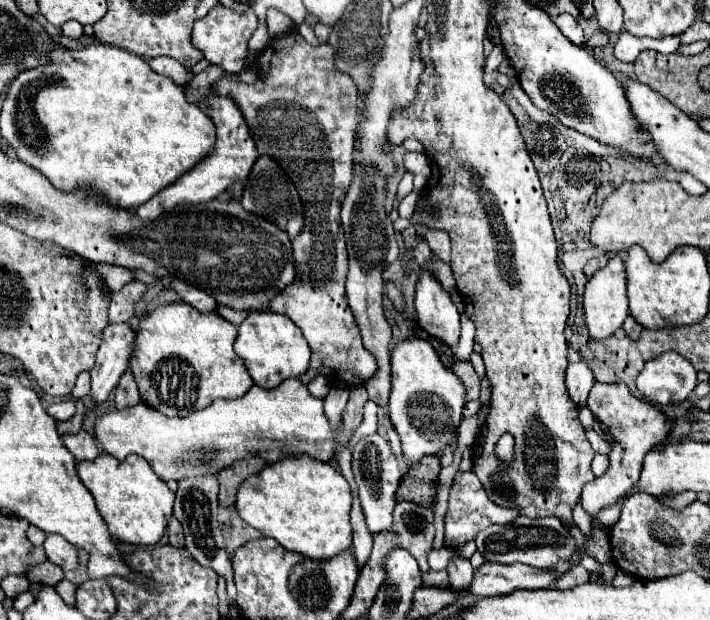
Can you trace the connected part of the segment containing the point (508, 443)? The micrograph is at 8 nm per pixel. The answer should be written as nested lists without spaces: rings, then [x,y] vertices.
[[[505,433],[495,445],[495,455],[497,455],[499,463],[503,463],[503,465],[511,465],[513,463],[513,447],[515,447],[513,439],[515,437],[511,433]]]

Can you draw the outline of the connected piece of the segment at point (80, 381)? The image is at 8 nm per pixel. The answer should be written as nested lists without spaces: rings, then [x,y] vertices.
[[[85,371],[85,373],[81,373],[79,377],[77,377],[77,385],[75,385],[75,391],[73,391],[73,397],[85,397],[87,395],[87,391],[89,391],[89,373]]]

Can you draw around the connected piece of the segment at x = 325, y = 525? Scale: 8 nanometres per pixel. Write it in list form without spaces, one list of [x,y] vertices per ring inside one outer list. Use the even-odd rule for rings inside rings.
[[[299,455],[279,459],[277,463],[265,465],[257,475],[247,477],[237,489],[235,509],[243,521],[261,531],[261,535],[277,539],[287,551],[301,553],[309,559],[329,559],[351,547],[351,501],[353,497],[349,491],[349,483],[331,463],[313,459],[311,455]]]

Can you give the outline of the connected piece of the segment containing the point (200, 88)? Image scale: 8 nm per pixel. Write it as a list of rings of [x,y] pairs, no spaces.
[[[211,65],[203,73],[195,75],[191,79],[187,91],[185,91],[189,103],[197,103],[199,97],[201,97],[201,99],[207,99],[207,103],[213,109],[211,111],[211,119],[213,119],[213,123],[217,127],[217,147],[215,147],[215,151],[207,159],[203,159],[203,163],[199,163],[199,167],[193,167],[193,171],[183,175],[183,179],[179,179],[179,183],[173,183],[171,187],[167,187],[167,191],[159,191],[159,195],[151,197],[147,203],[143,203],[143,207],[137,207],[135,209],[137,217],[141,217],[145,221],[153,221],[153,219],[161,217],[163,213],[171,211],[175,205],[181,205],[181,203],[191,203],[191,205],[207,203],[207,201],[219,197],[221,193],[225,193],[229,183],[233,183],[237,179],[245,179],[249,175],[251,165],[255,163],[259,153],[255,149],[255,143],[253,143],[253,139],[249,135],[249,127],[247,127],[239,107],[231,99],[227,99],[227,97],[213,97],[211,95],[211,85],[221,75],[223,75],[223,69]]]

